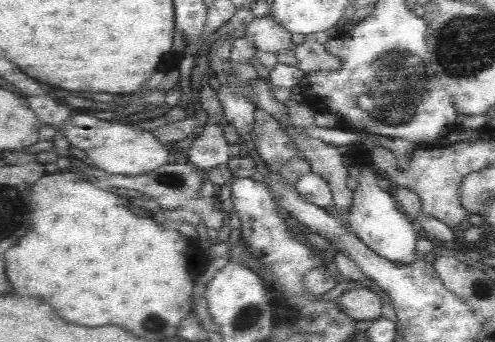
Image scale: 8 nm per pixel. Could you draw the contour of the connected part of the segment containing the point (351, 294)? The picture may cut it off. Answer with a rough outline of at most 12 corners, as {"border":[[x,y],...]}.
{"border":[[367,287],[348,289],[336,299],[357,321],[383,316],[385,305]]}

